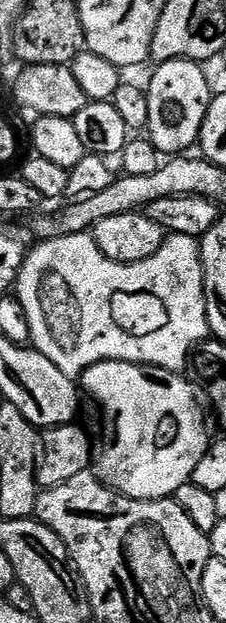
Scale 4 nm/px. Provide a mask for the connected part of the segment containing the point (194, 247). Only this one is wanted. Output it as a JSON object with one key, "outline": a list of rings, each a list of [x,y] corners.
{"outline":[[[85,232],[72,236],[58,236],[52,240],[36,243],[36,245],[36,248],[32,247],[28,251],[27,258],[23,262],[23,269],[19,271],[17,295],[23,307],[23,317],[27,320],[31,331],[31,344],[35,351],[41,353],[45,358],[49,358],[49,362],[53,362],[53,366],[60,368],[65,375],[72,378],[82,377],[88,368],[106,360],[120,360],[152,368],[168,368],[171,372],[182,373],[188,367],[189,357],[195,347],[208,339],[207,299],[203,293],[203,259],[199,249],[200,241],[196,237],[172,232],[164,239],[161,250],[157,250],[157,254],[153,254],[153,258],[145,258],[136,264],[118,264],[105,258],[105,254],[101,254],[97,242]]]}

